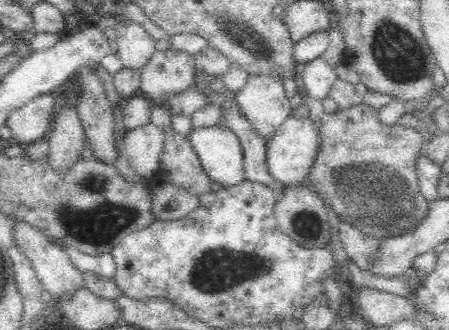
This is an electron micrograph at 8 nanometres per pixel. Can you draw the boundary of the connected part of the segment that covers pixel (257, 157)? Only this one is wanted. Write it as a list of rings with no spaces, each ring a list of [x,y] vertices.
[[[236,106],[227,113],[227,122],[231,130],[239,137],[244,152],[245,176],[252,183],[262,184],[270,188],[276,197],[286,189],[271,173],[267,162],[267,143],[252,132],[250,124],[242,118]]]

